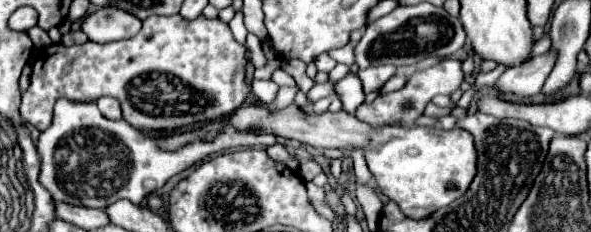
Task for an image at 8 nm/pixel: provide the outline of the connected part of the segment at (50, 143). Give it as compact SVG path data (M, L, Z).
M59 99L55 103L51 127L45 129L37 141L37 153L41 157L39 181L53 195L53 199L71 205L105 209L119 199L129 199L131 203L139 205L151 191L161 189L167 179L211 153L229 147L267 147L275 143L277 139L273 135L237 133L235 129L227 127L215 141L197 141L175 153L167 153L157 147L155 137L141 133L125 119L111 121L103 117L95 103L73 103Z

